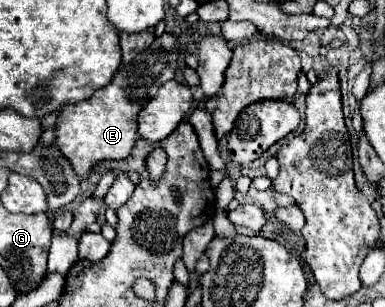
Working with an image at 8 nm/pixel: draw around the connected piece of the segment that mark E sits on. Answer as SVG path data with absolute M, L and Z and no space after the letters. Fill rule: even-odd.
M165 33L157 37L147 51L137 55L133 63L119 69L115 77L107 83L107 87L101 87L97 93L93 93L91 99L61 107L59 129L55 131L53 145L61 151L61 155L65 155L65 159L81 181L89 179L97 163L125 159L131 153L135 141L139 139L137 115L141 107L157 93L157 89L165 81L175 77L177 59L177 37Z

